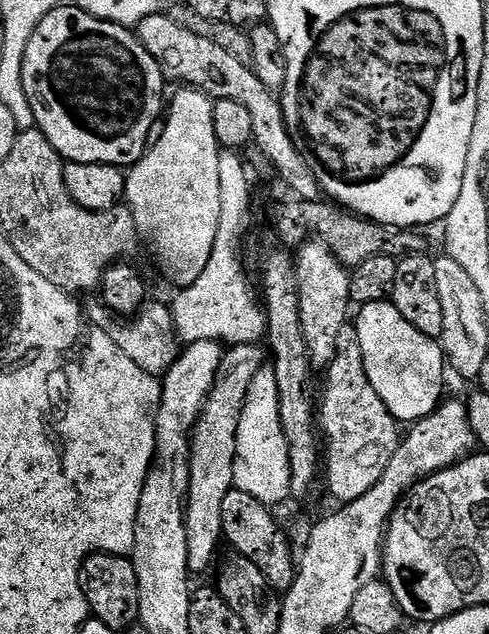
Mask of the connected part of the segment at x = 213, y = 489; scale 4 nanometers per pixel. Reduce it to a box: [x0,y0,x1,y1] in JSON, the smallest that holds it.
[186,343,268,572]

